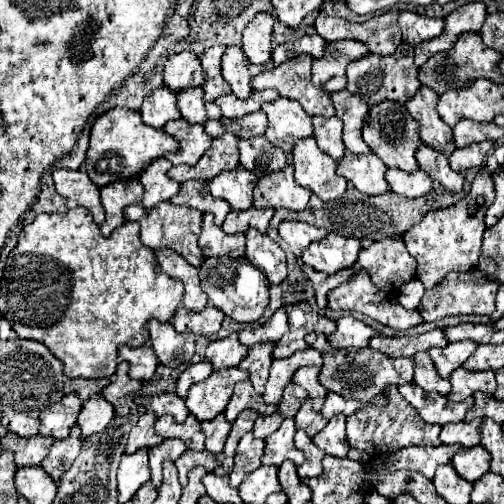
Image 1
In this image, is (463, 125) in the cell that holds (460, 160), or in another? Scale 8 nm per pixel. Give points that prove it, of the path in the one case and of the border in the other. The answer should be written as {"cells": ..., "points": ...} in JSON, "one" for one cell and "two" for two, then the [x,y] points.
{"cells":"two","points":[[457,147],[465,148],[466,146],[469,146],[473,143],[491,141]]}

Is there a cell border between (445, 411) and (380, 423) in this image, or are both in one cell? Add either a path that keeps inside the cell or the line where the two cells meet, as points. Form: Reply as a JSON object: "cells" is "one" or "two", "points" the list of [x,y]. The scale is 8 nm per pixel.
{"cells":"two","points":[[398,387],[404,400],[407,400],[415,408],[415,411],[422,417],[424,422],[437,424],[442,427]]}

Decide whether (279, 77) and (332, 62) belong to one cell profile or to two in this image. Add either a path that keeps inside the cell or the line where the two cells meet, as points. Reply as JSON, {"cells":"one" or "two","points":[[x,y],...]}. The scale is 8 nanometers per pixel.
{"cells":"two","points":[[315,59],[312,62],[311,67],[312,82],[314,83],[314,86],[316,88],[319,88],[321,91],[330,93]]}

